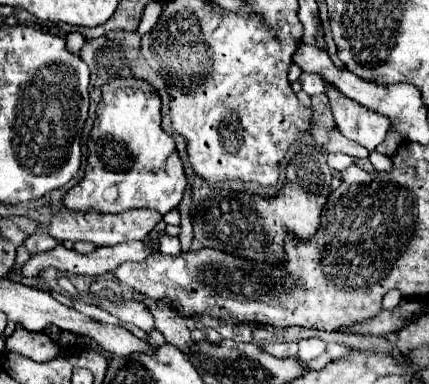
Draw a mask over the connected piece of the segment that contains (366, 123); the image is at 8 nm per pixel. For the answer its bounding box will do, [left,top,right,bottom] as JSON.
[327,86,391,152]

